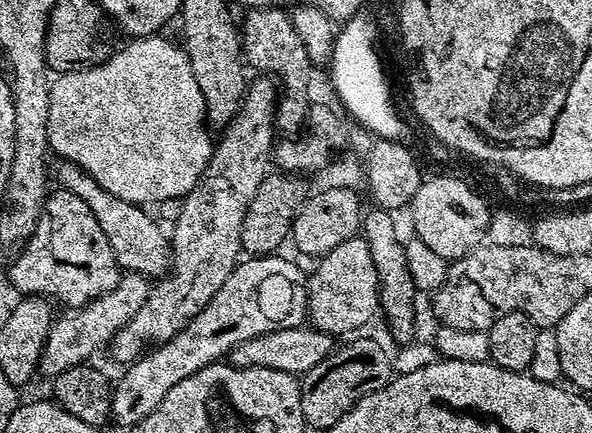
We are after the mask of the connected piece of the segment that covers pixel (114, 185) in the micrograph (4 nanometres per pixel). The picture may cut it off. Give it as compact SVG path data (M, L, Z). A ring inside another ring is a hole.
M165 36L132 39L130 46L110 53L104 62L58 73L49 88L50 151L80 166L107 192L136 204L184 198L207 168L215 145L209 139L203 92L199 92L189 58L178 43L161 37Z

